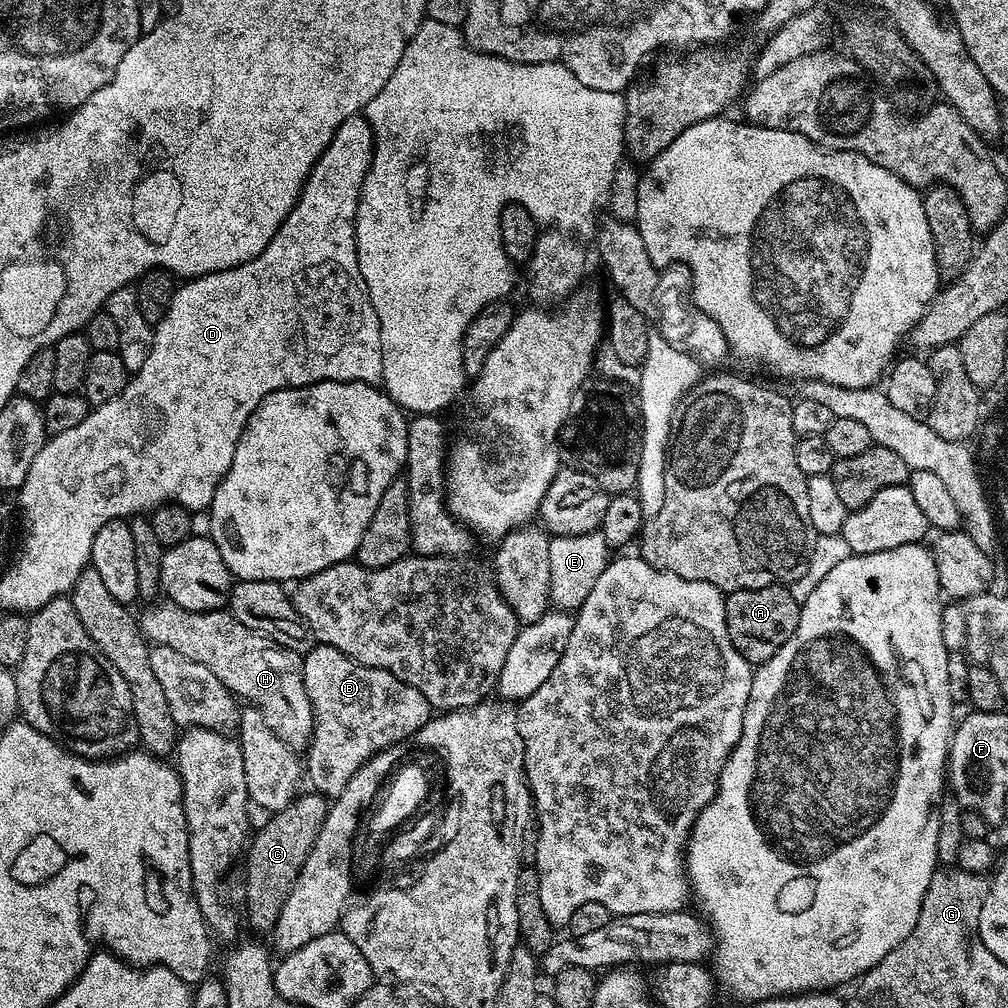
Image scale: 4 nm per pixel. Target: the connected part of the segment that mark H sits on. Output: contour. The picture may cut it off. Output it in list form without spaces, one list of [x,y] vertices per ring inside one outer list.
[[[171,602],[160,603],[149,603],[148,609],[139,613],[138,623],[145,641],[149,645],[170,646],[170,650],[178,650],[178,654],[202,662],[233,696],[260,711],[262,718],[266,718],[266,726],[270,726],[288,748],[297,754],[303,753],[312,739],[314,714],[297,653],[272,643],[270,637],[250,630],[250,626],[242,626],[227,610],[191,612]]]

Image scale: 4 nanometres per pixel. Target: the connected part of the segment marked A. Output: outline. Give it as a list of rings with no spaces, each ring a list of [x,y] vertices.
[[[771,584],[754,590],[738,590],[729,592],[724,598],[726,610],[726,630],[730,634],[730,642],[742,658],[746,658],[753,666],[764,664],[787,642],[794,630],[798,630],[801,601],[796,600],[791,587],[783,584]]]

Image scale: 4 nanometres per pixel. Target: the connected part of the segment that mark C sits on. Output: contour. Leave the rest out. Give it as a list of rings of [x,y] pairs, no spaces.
[[[308,790],[305,796],[304,793],[297,795],[290,807],[271,813],[257,832],[255,829],[246,848],[248,861],[244,864],[248,924],[254,931],[271,933],[272,927],[278,922],[282,905],[286,903],[286,898],[290,898],[290,890],[294,890],[294,882],[298,882],[298,874],[314,846],[314,838],[318,838],[318,830],[322,830],[322,822],[328,816],[328,805],[325,797]]]

